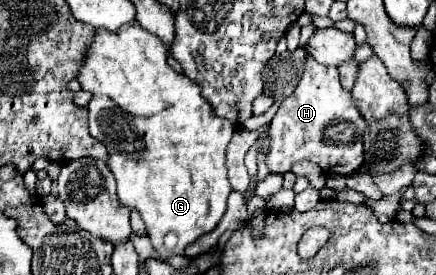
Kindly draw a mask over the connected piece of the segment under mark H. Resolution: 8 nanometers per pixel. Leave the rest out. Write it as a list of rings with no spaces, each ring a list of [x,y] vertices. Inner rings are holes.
[[[309,53],[305,71],[295,91],[285,97],[269,123],[269,149],[265,163],[271,173],[287,173],[299,161],[317,163],[327,175],[351,175],[363,163],[365,121],[357,111],[351,93],[339,83],[337,67],[319,65]]]

